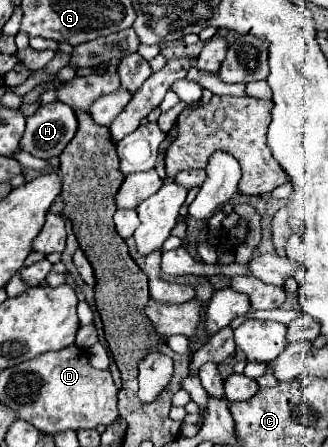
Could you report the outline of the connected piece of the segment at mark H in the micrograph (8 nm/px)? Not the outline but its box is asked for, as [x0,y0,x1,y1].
[22,101,76,169]

